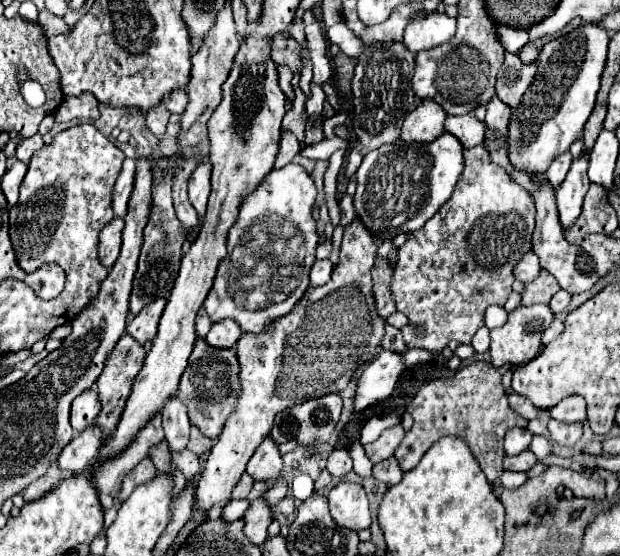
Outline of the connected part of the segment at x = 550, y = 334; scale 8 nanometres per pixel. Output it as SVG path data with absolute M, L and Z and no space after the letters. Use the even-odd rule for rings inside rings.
M558 314L558 316L554 318L552 326L550 326L550 328L544 332L544 344L548 344L550 340L560 338L560 334L564 332L564 318L566 318L566 314Z

